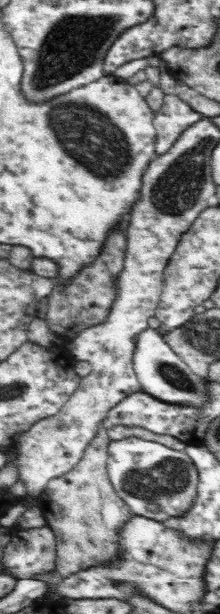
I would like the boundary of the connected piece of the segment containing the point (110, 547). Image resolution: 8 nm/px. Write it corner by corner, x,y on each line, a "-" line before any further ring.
101,420
97,435
89,442
80,462
70,472
52,479
37,501
57,539
55,572
61,579
91,567
114,565
122,559
120,530
133,514
108,477
108,444
112,441
108,426

